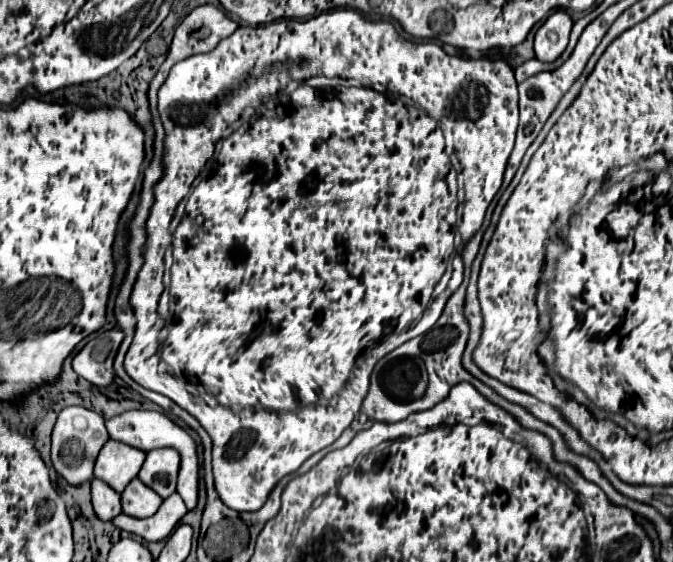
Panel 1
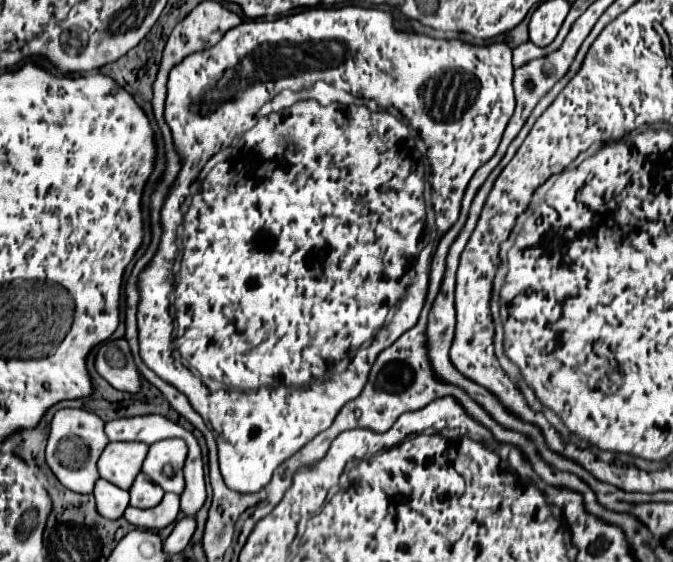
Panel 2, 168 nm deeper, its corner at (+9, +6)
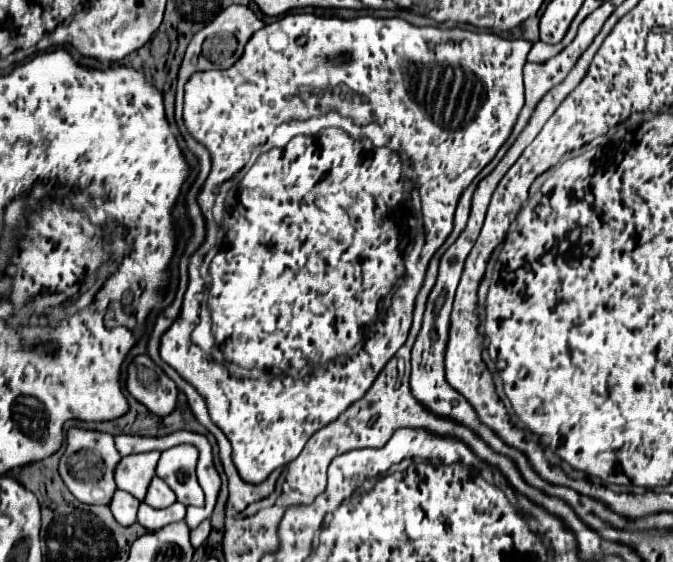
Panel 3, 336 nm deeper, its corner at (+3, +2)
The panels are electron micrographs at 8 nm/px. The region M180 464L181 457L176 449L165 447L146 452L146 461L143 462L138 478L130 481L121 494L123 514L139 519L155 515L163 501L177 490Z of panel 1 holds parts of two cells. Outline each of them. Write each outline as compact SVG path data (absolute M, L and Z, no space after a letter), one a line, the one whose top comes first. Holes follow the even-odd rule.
M165 447L146 452L138 479L165 500L177 490L181 457L176 449Z
M138 478L130 481L121 497L123 514L139 519L155 515L164 501L154 489L144 485Z

